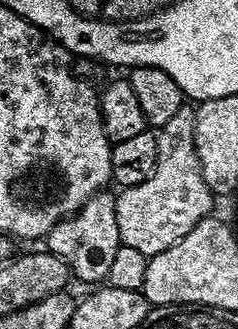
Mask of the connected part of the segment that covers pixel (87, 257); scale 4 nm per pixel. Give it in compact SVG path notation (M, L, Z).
M103 189L98 194L93 195L75 215L59 221L44 237L45 250L51 251L54 255L59 255L68 265L70 274L75 280L79 279L82 283L94 283L90 285L98 285L105 280L108 268L111 267L113 257L116 254L116 249L122 247L120 229L116 226L116 198L113 194L109 195L108 192L109 190Z

